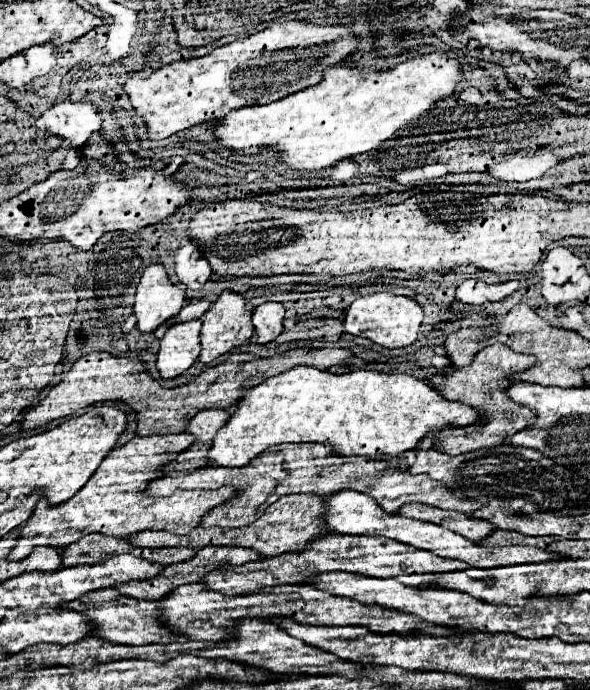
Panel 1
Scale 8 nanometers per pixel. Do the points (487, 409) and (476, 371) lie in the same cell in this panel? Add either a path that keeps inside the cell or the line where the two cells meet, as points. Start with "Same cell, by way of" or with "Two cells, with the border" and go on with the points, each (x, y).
Same cell, by way of (478, 390)

